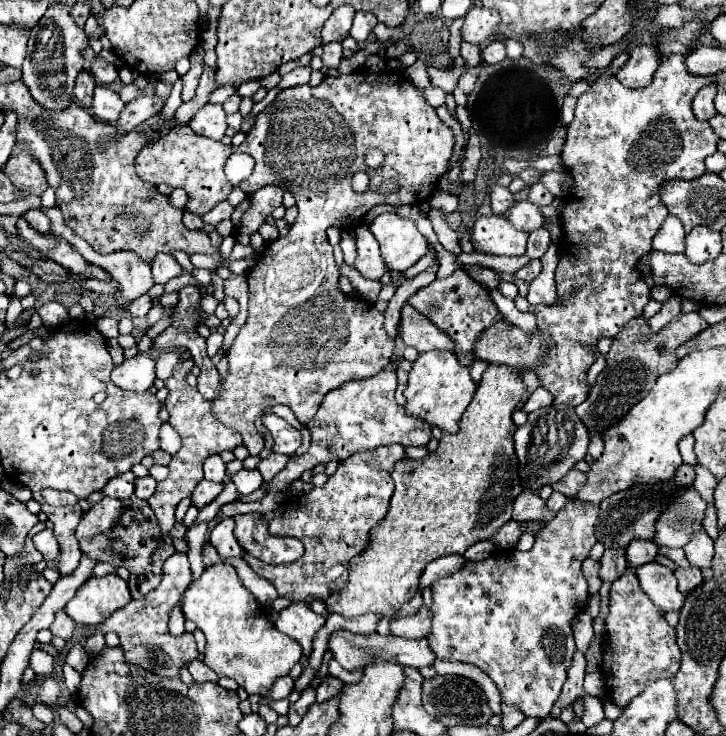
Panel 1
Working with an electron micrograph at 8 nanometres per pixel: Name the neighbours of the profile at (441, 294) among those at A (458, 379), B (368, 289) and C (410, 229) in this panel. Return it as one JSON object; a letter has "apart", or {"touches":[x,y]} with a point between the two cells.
{"A":{"touches":[458,361]},"B":"apart","C":"apart"}

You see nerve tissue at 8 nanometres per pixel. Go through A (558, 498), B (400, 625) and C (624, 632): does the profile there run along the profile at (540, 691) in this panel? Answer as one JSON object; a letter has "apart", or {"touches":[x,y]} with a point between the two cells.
{"A":{"touches":[562,507]},"B":{"touches":[431,622]},"C":"apart"}

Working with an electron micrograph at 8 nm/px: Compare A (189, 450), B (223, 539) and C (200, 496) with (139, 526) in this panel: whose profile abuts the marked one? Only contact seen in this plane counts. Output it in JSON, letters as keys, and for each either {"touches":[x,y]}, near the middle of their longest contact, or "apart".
{"A":{"touches":[157,518]},"B":"apart","C":"apart"}

